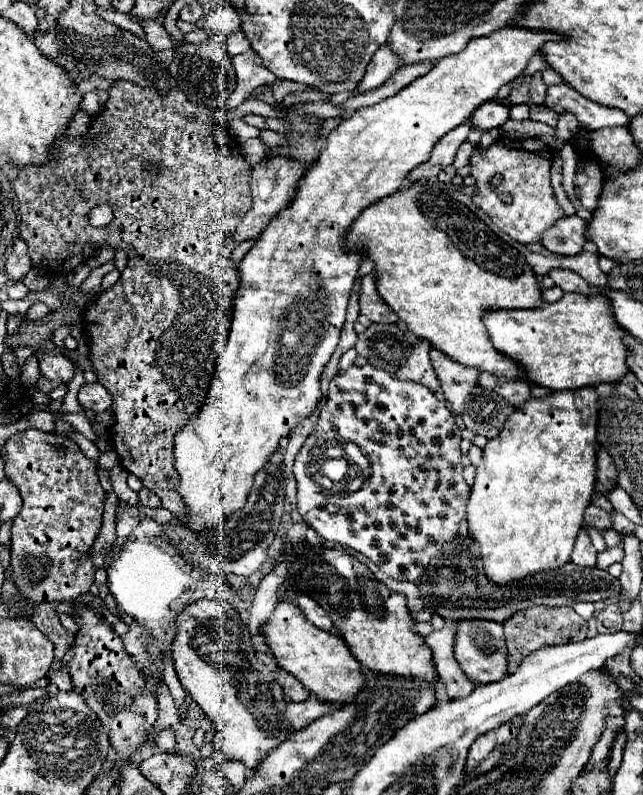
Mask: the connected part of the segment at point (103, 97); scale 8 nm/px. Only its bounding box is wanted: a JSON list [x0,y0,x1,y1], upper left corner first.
[81,91,107,115]

